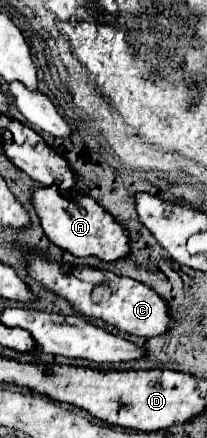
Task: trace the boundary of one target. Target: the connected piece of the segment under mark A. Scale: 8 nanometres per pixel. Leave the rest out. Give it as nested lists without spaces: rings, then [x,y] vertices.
[[[38,186],[32,190],[30,202],[42,222],[44,234],[74,256],[98,256],[100,260],[112,262],[128,254],[130,238],[126,230],[122,230],[118,222],[114,222],[114,218],[92,198],[76,190],[70,190],[70,194],[62,194],[58,186]]]

